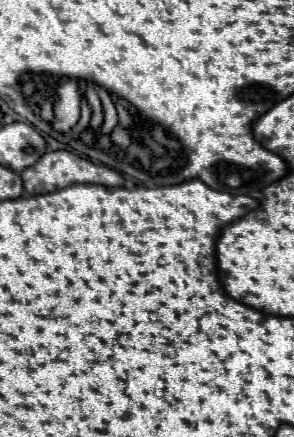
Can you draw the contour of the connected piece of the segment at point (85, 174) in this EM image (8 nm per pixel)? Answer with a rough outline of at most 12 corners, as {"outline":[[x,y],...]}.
{"outline":[[68,150],[22,172],[28,194],[82,184],[122,186],[116,170]]}

